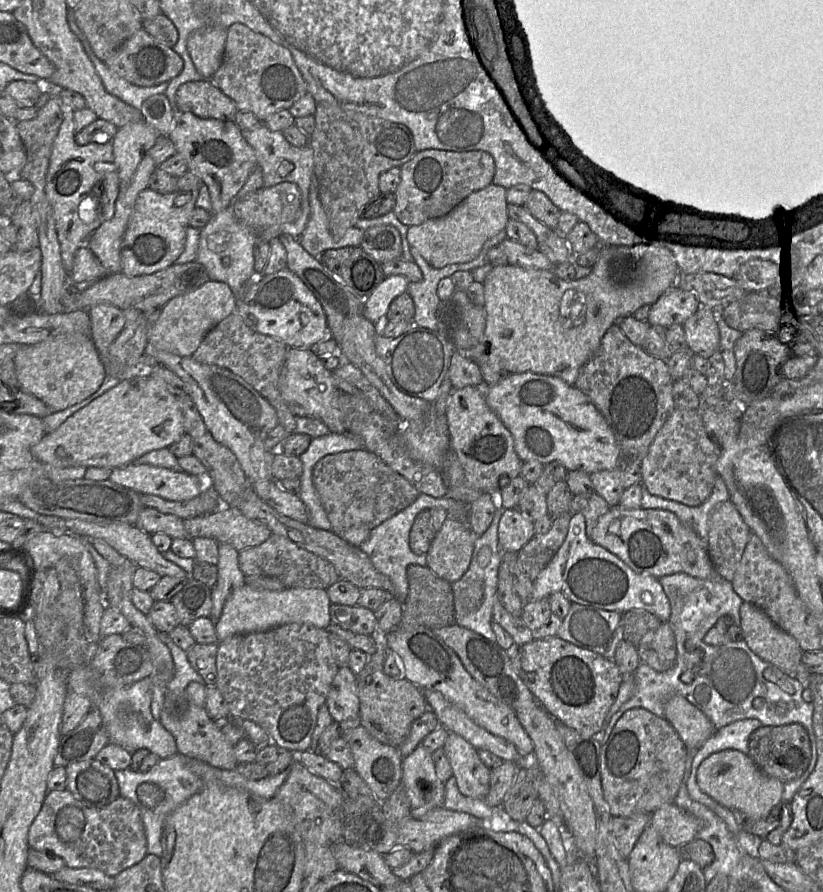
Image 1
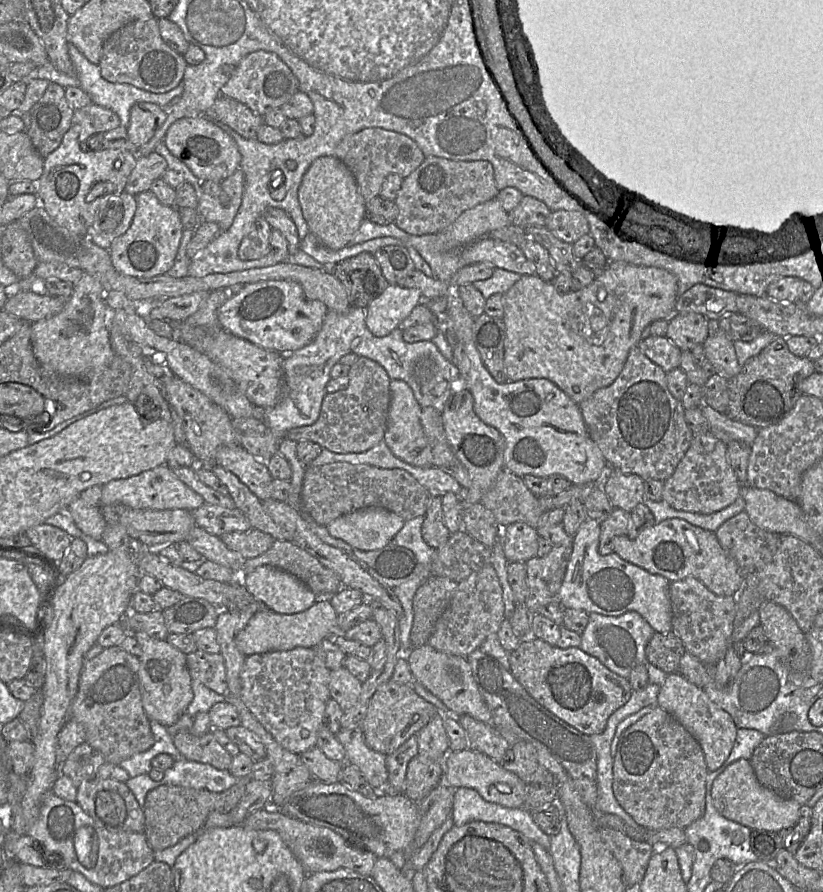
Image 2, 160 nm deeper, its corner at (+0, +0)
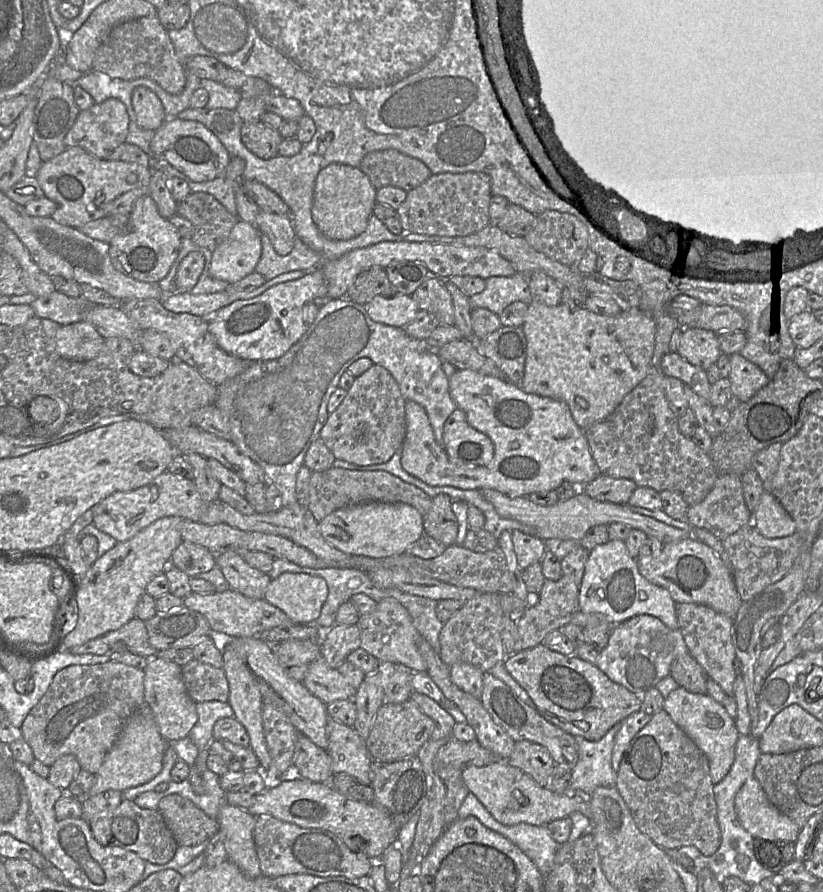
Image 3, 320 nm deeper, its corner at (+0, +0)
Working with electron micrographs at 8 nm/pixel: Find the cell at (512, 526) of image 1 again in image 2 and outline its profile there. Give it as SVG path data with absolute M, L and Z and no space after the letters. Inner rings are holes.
M515 522L501 532L504 553L508 562L526 562L537 556L539 534L535 527Z

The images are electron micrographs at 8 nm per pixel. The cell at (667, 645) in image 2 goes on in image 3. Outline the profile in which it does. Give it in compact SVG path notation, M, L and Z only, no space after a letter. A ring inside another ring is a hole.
M689 654L681 655L673 660L670 674L679 686L697 693L707 694L707 680L709 679L701 665Z

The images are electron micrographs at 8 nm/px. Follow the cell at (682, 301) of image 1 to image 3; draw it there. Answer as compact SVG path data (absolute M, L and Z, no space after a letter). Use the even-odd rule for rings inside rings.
M697 327L679 329L677 353L704 371L716 364L723 354L717 335Z

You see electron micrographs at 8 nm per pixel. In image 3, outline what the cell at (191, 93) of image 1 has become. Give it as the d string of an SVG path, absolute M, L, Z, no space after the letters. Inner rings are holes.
M259 121L243 123L241 140L246 148L261 159L272 159L278 156L278 147L283 137L278 130Z

